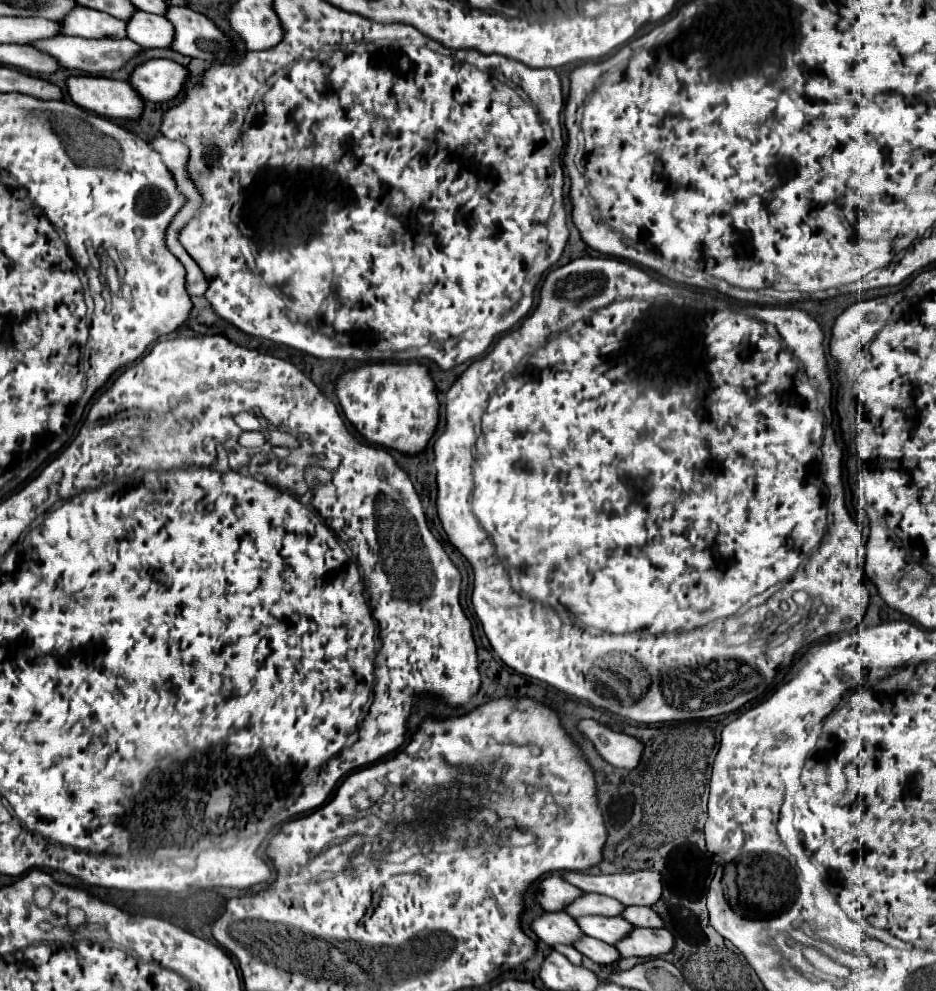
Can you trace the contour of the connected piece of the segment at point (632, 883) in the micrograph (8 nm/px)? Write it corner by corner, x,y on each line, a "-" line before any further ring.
564,872
562,878
582,892
598,892
616,898
624,906
652,906
662,894
662,882
658,872
630,872
630,874
586,874

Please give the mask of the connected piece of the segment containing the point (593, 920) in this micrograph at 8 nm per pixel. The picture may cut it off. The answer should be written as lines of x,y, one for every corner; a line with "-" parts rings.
582,916
582,918
576,918
576,924
586,936
592,936
608,944
618,942
618,938
626,934
626,930
632,930
632,926
624,918
618,918
618,916
612,916
612,918
610,916

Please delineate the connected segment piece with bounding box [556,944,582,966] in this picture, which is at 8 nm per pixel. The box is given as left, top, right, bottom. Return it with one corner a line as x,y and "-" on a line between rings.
558,944
556,946
556,950
560,952
560,954
564,954
572,964
576,964
576,966
582,966
582,954
574,948
574,946
566,946
566,944

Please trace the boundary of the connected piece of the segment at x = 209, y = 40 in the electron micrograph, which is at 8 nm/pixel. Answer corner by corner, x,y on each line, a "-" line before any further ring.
170,6
164,16
174,26
172,50
208,62
230,58
230,40
206,16
178,6

